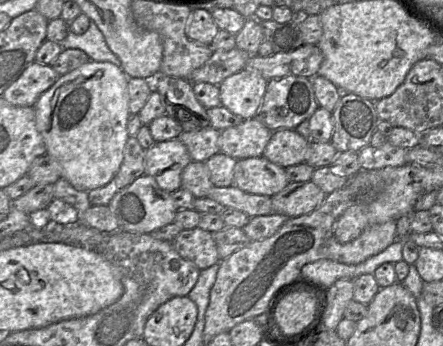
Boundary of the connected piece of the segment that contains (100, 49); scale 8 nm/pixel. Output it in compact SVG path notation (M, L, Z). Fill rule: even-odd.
M93 21L81 35L69 31L60 44L64 49L82 50L92 61L110 62L121 67L120 59L109 49L102 32Z

